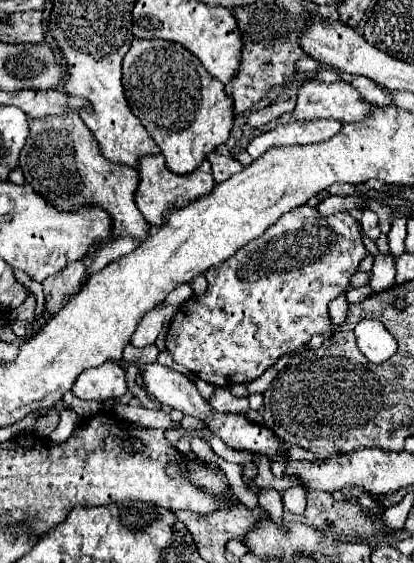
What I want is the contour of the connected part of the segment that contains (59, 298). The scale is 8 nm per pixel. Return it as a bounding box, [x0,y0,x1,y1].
[44,262,86,314]

